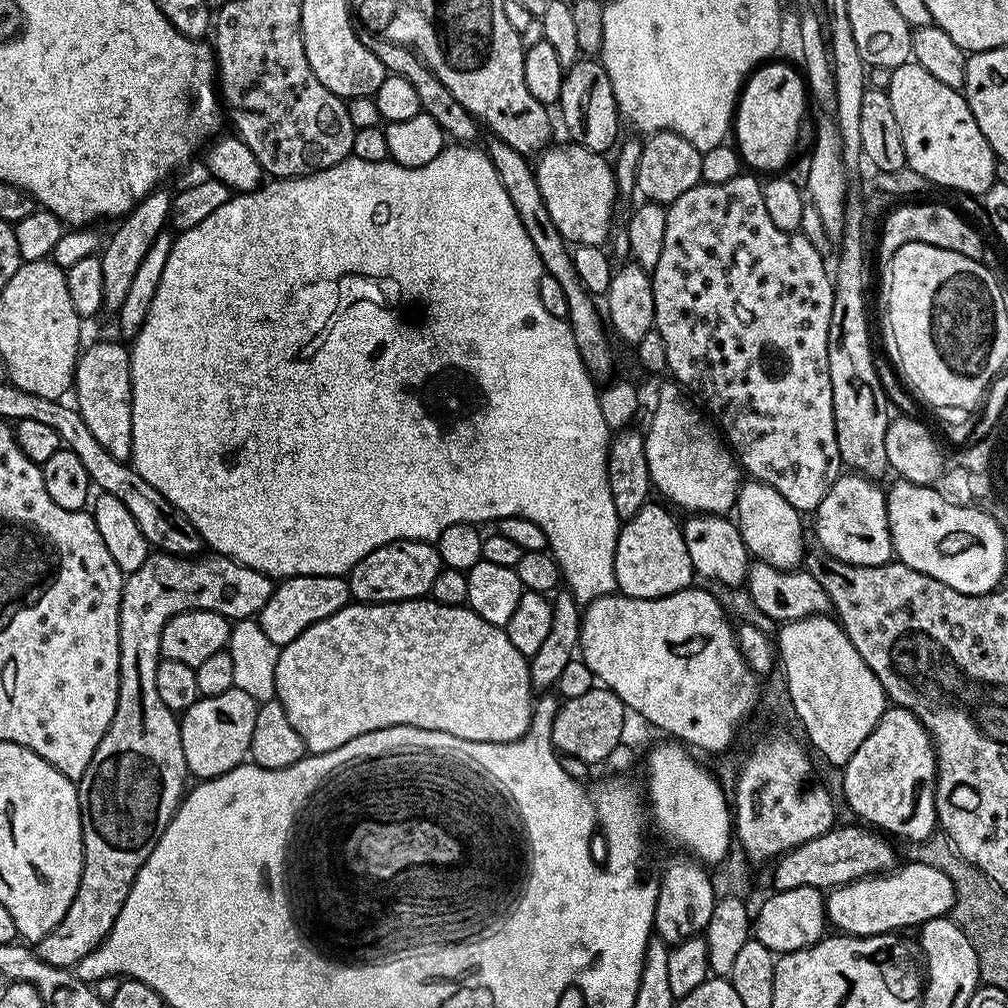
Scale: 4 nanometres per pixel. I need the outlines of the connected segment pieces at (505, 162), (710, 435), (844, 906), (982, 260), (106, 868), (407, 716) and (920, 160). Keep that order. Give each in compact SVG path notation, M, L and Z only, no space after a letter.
M495 138L489 139L486 151L494 170L498 170L498 178L502 186L506 186L506 194L510 194L512 208L518 210L518 218L522 226L526 226L526 234L530 234L530 242L534 242L534 250L538 250L538 258L544 264L544 271L549 276L558 278L562 290L566 290L566 299L570 306L568 324L574 334L574 342L578 346L578 354L586 366L586 370L592 375L593 381L608 382L613 379L612 367L616 360L612 357L612 344L608 341L609 329L606 327L605 317L596 309L593 293L584 289L584 283L578 278L578 270L574 270L572 253L569 241L554 226L554 218L550 218L550 210L546 210L546 201L542 198L542 190L538 190L536 181L536 169L533 161L524 156L514 146Z
M667 383L660 388L660 397L656 400L656 409L652 412L652 421L646 427L644 438L652 487L666 499L673 500L678 507L685 508L685 513L688 514L731 513L736 507L736 493L740 491L742 483L742 469L731 447L722 439L721 433L684 401L685 393L675 383Z
M911 862L905 863L903 866L897 867L891 872L883 873L879 876L863 876L861 880L855 880L849 884L842 884L839 888L833 888L826 896L826 920L829 925L832 924L837 933L846 936L883 936L885 934L896 934L901 930L908 930L904 928L915 929L917 926L930 922L939 916L948 916L952 911L952 903L956 901L956 891L950 882L950 878L946 878L946 874L942 874L942 870L934 870L934 866L929 864L913 864Z
M908 202L905 208L896 208L884 220L884 233L880 236L880 256L884 262L891 261L898 249L910 242L922 242L930 248L941 248L942 250L950 250L953 256L965 256L966 258L974 258L978 264L984 264L991 272L999 273L1000 256L994 249L988 248L988 244L984 241L984 236L971 224L968 220L963 220L954 209L948 204L920 204L924 202Z
M150 554L146 562L138 566L138 570L127 573L118 614L118 706L76 789L84 835L84 869L78 894L70 910L66 910L66 918L62 918L62 922L58 922L58 926L54 926L54 930L50 930L46 938L37 940L34 944L36 956L50 966L72 970L80 959L86 958L86 954L93 952L106 939L126 902L126 894L130 894L130 886L138 870L146 862L146 858L150 858L158 838L166 830L185 795L184 779L189 779L190 773L186 766L186 754L182 754L180 720L177 713L170 711L162 702L156 681L156 671L162 659L160 635L166 622L183 612L197 610L217 612L232 622L248 620L251 616L253 619L259 617L266 602L270 602L272 597L273 577L242 566L228 556L207 555L185 558Z
M431 598L418 600L396 600L392 604L362 604L350 602L342 610L330 614L330 618L322 618L322 622L314 622L294 642L283 645L278 654L278 670L274 670L276 683L276 699L280 701L282 710L286 710L286 718L290 718L290 726L298 730L305 749L309 753L329 752L338 746L348 744L352 740L368 737L374 730L382 726L422 726L422 730L446 730L446 734L454 734L458 742L514 742L528 733L530 722L534 718L532 696L534 689L529 668L529 657L514 650L514 642L510 642L507 631L501 625L486 622L477 612L467 606L446 606Z
M909 62L891 69L892 77L886 89L898 130L902 130L902 146L906 150L907 167L918 170L929 185L941 184L956 192L969 192L976 198L983 197L992 184L997 183L997 155L990 142L978 130L974 114L964 101L963 91L938 82L934 74L922 66Z

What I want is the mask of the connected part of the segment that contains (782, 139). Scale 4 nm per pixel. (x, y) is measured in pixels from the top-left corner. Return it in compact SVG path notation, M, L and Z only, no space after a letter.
M765 63L747 77L734 113L735 147L743 163L757 168L752 169L757 173L776 174L779 168L788 168L800 136L800 123L804 120L804 100L800 95L806 92L805 77L788 64L776 63Z

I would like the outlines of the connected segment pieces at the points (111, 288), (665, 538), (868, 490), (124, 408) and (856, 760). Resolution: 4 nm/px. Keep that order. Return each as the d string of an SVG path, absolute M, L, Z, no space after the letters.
M157 190L146 198L137 200L132 211L117 223L120 225L113 230L112 237L109 240L107 238L103 245L99 253L102 262L102 298L104 308L112 311L112 314L119 313L122 301L125 300L126 293L130 291L130 285L134 282L134 273L138 271L142 258L146 258L146 250L150 250L154 238L158 238L158 234L165 231L172 197L171 191Z
M655 502L644 505L634 518L623 521L614 554L616 587L625 596L653 600L680 592L693 583L694 569L690 550L686 550L684 529L664 508Z
M841 474L832 483L826 498L817 506L816 540L827 555L854 566L882 566L893 559L888 497L875 479L857 474Z
M100 340L83 349L76 358L74 377L74 406L82 414L82 422L90 429L90 434L102 442L102 446L114 458L125 462L132 458L132 435L134 434L134 410L132 409L132 358L127 347L115 344L112 340Z
M885 707L878 726L854 750L854 758L843 765L842 772L844 800L865 825L889 837L901 836L904 842L925 840L937 831L936 750L928 731L910 710Z

